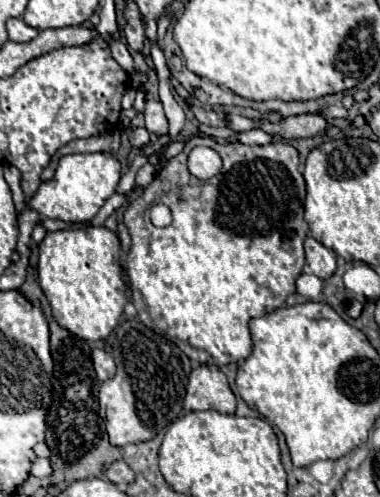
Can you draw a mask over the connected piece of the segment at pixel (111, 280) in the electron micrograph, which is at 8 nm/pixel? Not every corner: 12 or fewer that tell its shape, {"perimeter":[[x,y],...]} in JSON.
{"perimeter":[[47,232],[39,284],[57,324],[107,338],[127,304],[119,238]]}

